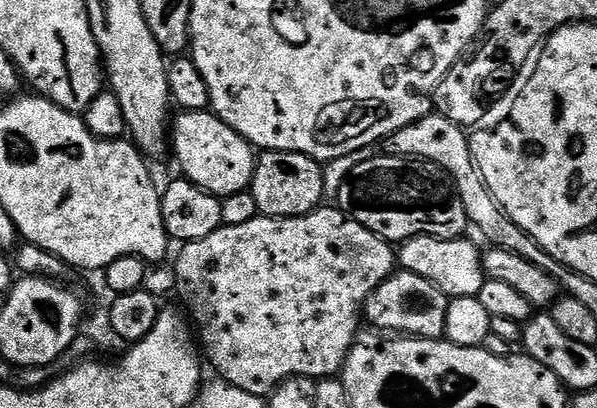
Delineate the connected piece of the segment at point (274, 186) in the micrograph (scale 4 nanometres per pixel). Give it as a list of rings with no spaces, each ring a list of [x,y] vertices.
[[[263,151],[254,161],[254,173],[248,191],[256,198],[256,206],[263,216],[292,218],[313,212],[327,195],[326,173],[319,161],[299,152]]]

